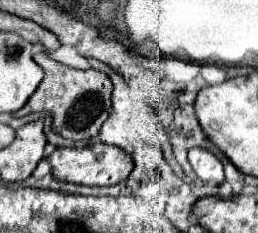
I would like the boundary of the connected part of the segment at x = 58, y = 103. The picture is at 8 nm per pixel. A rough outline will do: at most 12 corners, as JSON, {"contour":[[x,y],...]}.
{"contour":[[35,53],[39,89],[19,117],[47,111],[73,141],[95,137],[111,111],[113,85]]}

